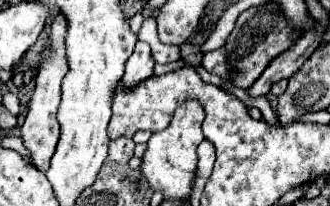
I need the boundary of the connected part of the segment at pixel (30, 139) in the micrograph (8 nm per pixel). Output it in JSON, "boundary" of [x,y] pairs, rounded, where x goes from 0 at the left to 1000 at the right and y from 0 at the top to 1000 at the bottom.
{"boundary":[[[170,78],[158,146],[152,146],[152,223],[133,243],[133,291],[109,379],[109,427],[97,456],[97,485],[85,505],[85,563],[61,621],[67,641],[67,680],[79,728],[91,738],[91,796],[127,835],[145,825],[152,806],[152,767],[170,728],[170,689],[182,660],[182,612],[170,583],[170,544],[176,544],[176,505],[182,505],[182,408],[188,379],[206,350],[206,301],[200,301],[200,243],[194,243],[194,175],[200,175],[200,97],[194,78]]]}

